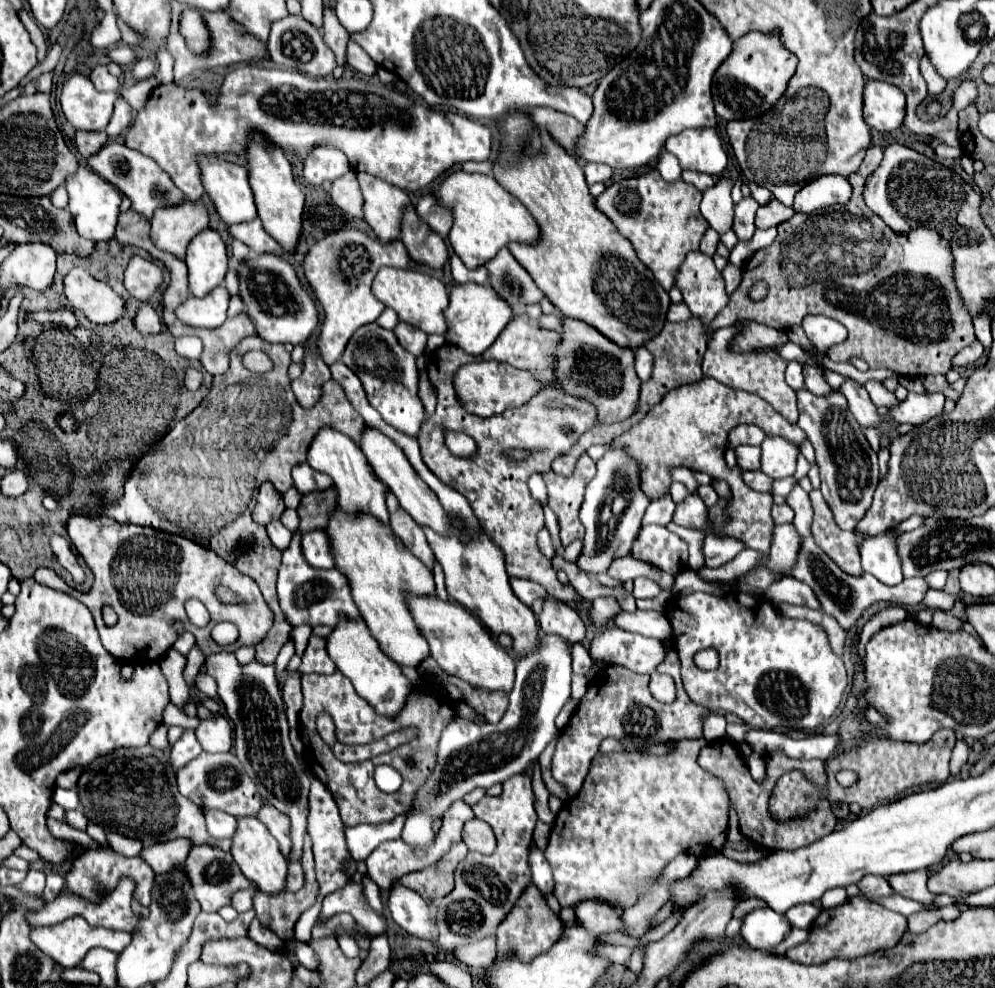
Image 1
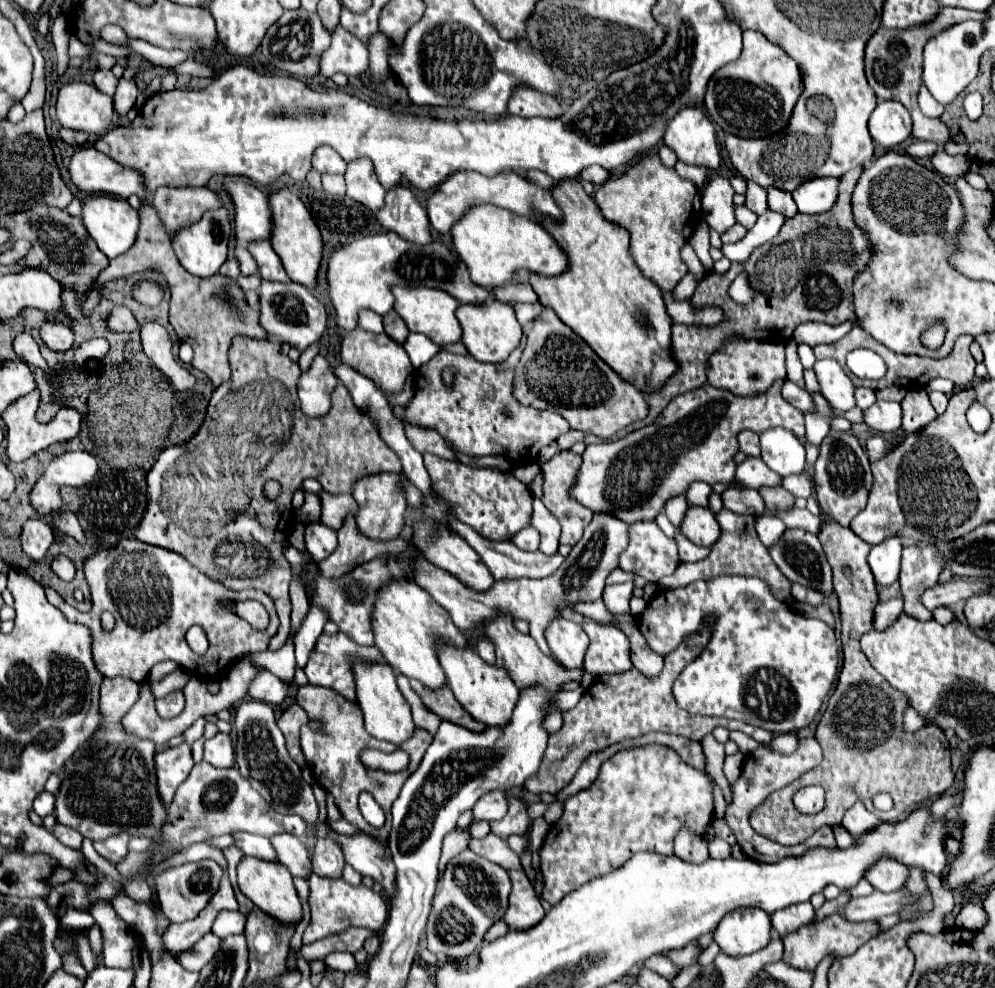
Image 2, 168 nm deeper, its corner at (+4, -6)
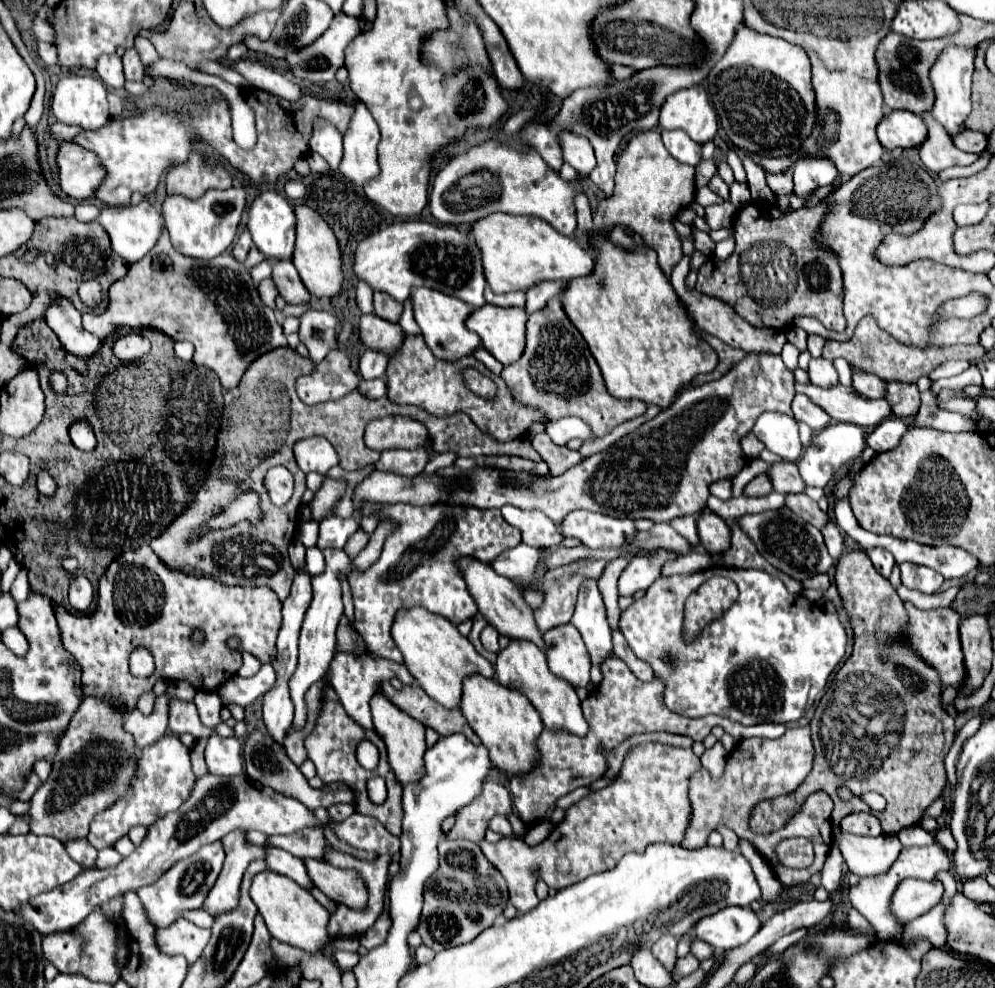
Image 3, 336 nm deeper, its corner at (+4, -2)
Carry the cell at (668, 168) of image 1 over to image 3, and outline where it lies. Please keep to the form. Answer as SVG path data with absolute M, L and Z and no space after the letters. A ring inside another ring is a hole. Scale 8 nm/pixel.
M663 130L663 144L669 150L673 158L677 158L683 164L697 166L701 162L701 144L693 142L685 132L681 130Z

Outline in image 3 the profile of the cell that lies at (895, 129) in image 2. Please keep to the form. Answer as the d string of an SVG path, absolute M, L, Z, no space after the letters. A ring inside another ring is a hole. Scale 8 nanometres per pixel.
M895 110L881 120L877 126L877 136L881 146L887 150L917 148L927 138L927 126L921 116L905 110Z

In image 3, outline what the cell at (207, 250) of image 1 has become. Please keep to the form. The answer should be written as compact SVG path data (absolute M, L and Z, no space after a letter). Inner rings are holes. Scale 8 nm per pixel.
M227 188L227 190L209 190L201 198L191 200L181 194L167 194L161 212L171 236L171 242L175 250L179 250L185 256L211 260L219 254L223 254L231 242L235 240L237 226L241 222L243 210L247 206L245 190L243 188Z

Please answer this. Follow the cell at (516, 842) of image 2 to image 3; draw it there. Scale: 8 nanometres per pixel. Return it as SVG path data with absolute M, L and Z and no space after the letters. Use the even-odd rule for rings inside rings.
M493 816L493 820L489 822L489 830L493 830L493 832L499 832L499 834L503 834L503 836L509 836L513 830L511 830L511 824L509 824L509 820L505 818L505 816Z

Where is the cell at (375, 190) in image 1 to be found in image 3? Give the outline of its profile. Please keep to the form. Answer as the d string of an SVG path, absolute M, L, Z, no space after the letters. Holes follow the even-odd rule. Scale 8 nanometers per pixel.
M355 100L355 112L345 132L345 156L339 164L339 172L355 184L363 184L379 174L377 144L379 128L361 100Z

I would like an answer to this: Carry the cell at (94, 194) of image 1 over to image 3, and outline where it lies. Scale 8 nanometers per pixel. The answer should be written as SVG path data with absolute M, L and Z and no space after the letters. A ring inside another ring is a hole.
M143 200L139 206L121 206L121 208L103 208L97 222L107 230L111 238L113 250L123 256L129 262L141 260L159 240L165 224L161 212L157 212L147 200Z

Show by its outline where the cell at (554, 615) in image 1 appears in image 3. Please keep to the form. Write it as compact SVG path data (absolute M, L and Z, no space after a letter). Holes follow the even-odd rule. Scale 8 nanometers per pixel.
M563 624L545 632L543 636L549 646L547 664L551 672L575 688L589 686L591 660L579 630L573 624Z

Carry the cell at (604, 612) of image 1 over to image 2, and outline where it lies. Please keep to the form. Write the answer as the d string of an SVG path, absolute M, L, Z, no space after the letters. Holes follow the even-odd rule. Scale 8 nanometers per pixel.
M623 582L623 584L609 584L605 586L603 592L603 602L607 610L615 616L619 614L629 614L629 600L633 592L633 582Z

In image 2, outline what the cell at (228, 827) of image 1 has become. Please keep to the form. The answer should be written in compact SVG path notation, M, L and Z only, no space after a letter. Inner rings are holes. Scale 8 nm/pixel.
M235 832L233 838L235 838L235 846L241 848L241 852L245 856L257 856L257 858L263 858L263 860L273 860L273 862L277 860L269 838L249 834L249 832Z

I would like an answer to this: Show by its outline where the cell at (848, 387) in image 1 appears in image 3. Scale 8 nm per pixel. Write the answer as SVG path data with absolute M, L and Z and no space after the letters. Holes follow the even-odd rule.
M811 358L807 372L809 372L809 380L817 386L823 386L823 388L831 388L839 382L833 362L825 360L825 358Z

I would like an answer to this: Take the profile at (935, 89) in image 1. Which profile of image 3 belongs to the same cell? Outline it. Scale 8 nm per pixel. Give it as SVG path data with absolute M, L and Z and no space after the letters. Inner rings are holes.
M929 112L923 114L923 118L929 128L929 136L923 142L923 146L919 148L919 158L929 172L941 172L941 170L957 166L957 164L971 164L979 158L977 154L967 154L967 152L955 148L951 138L945 134L945 130L939 128L937 122L933 122L933 116Z

